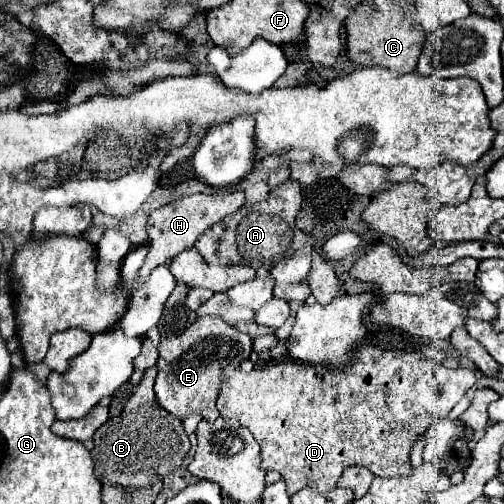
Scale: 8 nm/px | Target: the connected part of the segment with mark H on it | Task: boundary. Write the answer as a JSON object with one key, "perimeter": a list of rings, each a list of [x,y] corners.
{"perimeter":[[[216,192],[216,194],[192,194],[182,200],[170,202],[158,210],[154,210],[148,218],[148,236],[150,236],[150,252],[146,256],[144,266],[140,268],[140,278],[146,278],[154,266],[164,264],[174,258],[182,250],[194,246],[194,242],[214,224],[222,222],[226,216],[234,214],[244,204],[244,192]]]}

